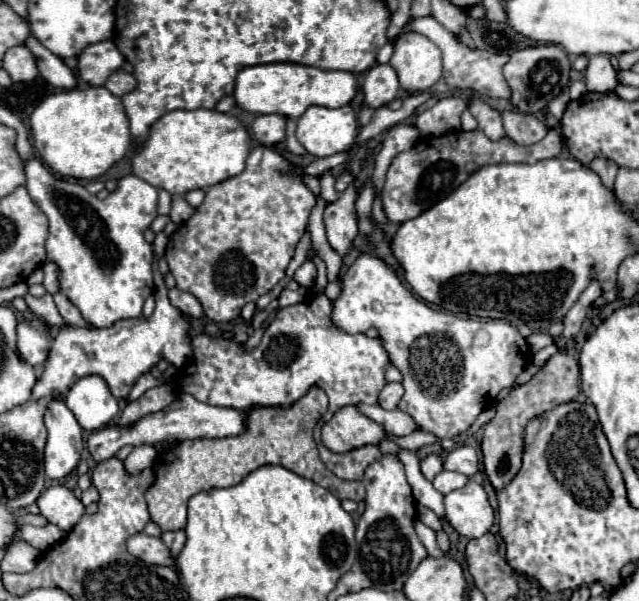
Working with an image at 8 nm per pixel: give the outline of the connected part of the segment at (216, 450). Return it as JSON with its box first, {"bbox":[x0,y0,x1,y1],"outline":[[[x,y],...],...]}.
{"bbox":[145,387,365,531],"outline":[[[313,387],[305,397],[295,401],[289,407],[255,407],[247,411],[245,433],[237,437],[225,439],[195,439],[181,441],[171,449],[163,449],[157,453],[153,463],[155,481],[145,491],[145,499],[149,505],[151,521],[155,521],[161,531],[179,531],[187,523],[187,501],[199,491],[207,491],[213,487],[231,487],[243,481],[245,475],[255,471],[261,465],[283,465],[293,473],[315,481],[317,485],[331,489],[337,499],[365,499],[365,485],[361,481],[343,481],[331,473],[321,463],[317,445],[313,441],[313,427],[317,419],[327,411],[327,395],[323,389]]]}

